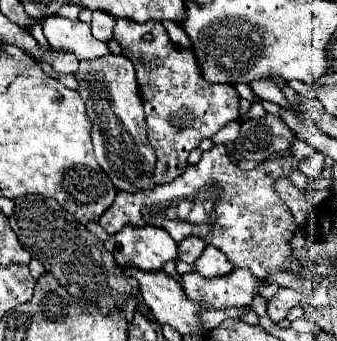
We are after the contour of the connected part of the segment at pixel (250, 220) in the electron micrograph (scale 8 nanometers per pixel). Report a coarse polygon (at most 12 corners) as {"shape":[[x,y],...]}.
{"shape":[[224,146],[98,220],[202,236],[234,268],[296,272],[278,214],[292,156],[242,170]]}

